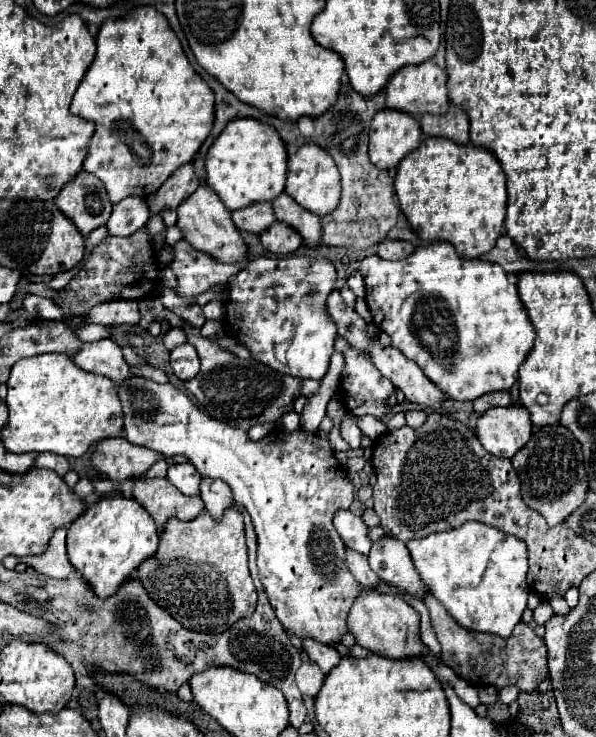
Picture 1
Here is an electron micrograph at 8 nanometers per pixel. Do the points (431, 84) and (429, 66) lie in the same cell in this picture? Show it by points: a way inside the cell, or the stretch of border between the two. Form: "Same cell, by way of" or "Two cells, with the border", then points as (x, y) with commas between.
Same cell, by way of (429, 75)

